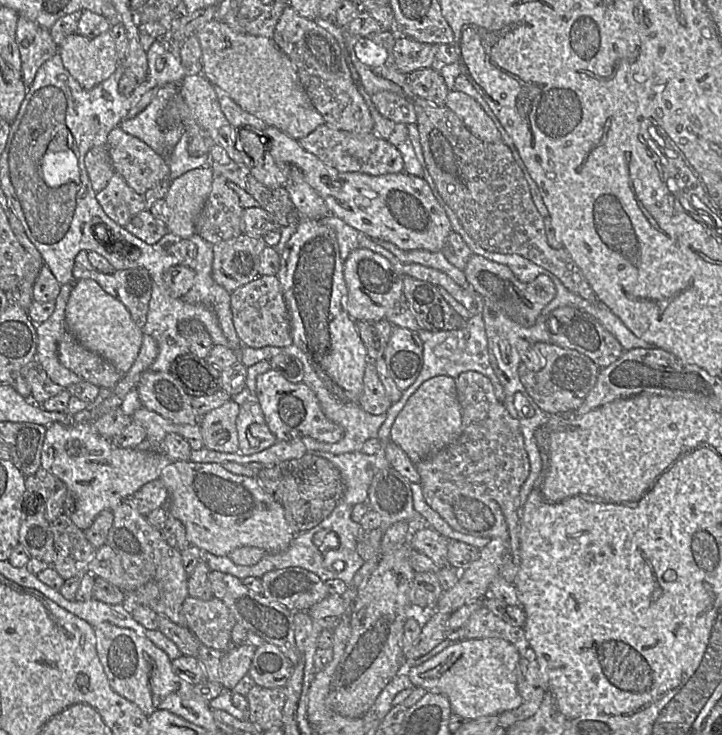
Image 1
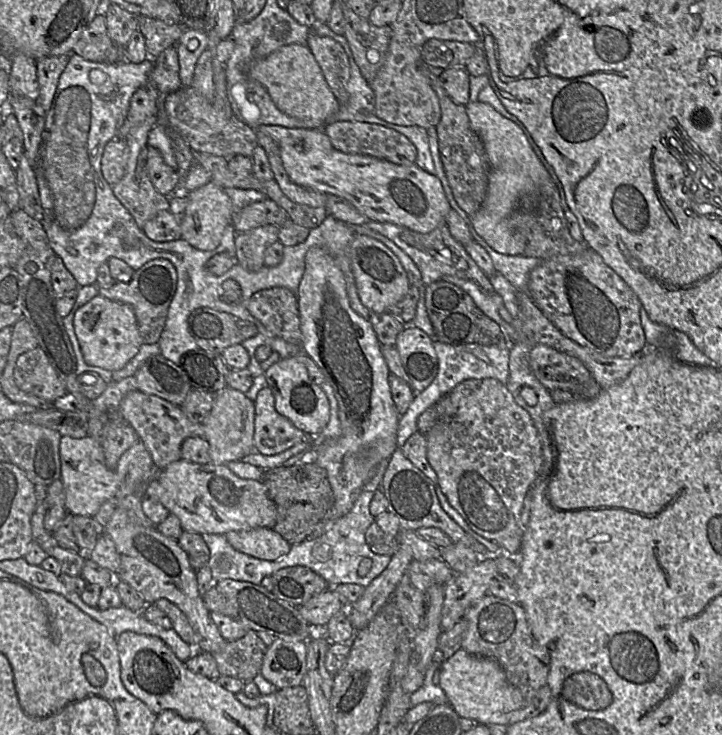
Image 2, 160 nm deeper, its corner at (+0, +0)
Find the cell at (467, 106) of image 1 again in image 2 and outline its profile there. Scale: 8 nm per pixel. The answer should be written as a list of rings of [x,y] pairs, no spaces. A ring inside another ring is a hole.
[[[474,101],[465,107],[471,127],[480,137],[490,162],[486,195],[477,212],[470,216],[472,226],[477,235],[495,251],[522,255],[526,239],[510,226],[510,216],[524,196],[531,193],[552,194],[553,180],[519,125],[502,116],[489,104]]]

